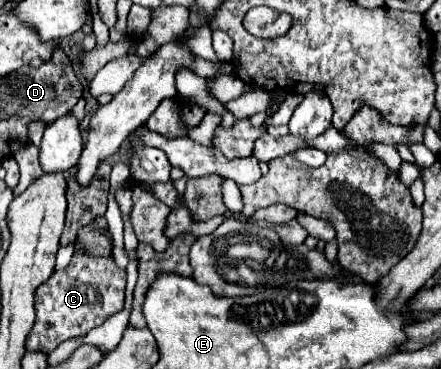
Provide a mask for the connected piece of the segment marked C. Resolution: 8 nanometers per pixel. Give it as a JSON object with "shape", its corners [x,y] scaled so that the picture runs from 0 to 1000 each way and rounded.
{"shape":[[[175,680],[143,734],[125,734],[79,789],[79,881],[61,908],[61,946],[116,957],[152,919],[188,913],[202,892],[224,886],[238,859],[279,837],[283,821],[283,734],[256,702],[211,696]]]}

